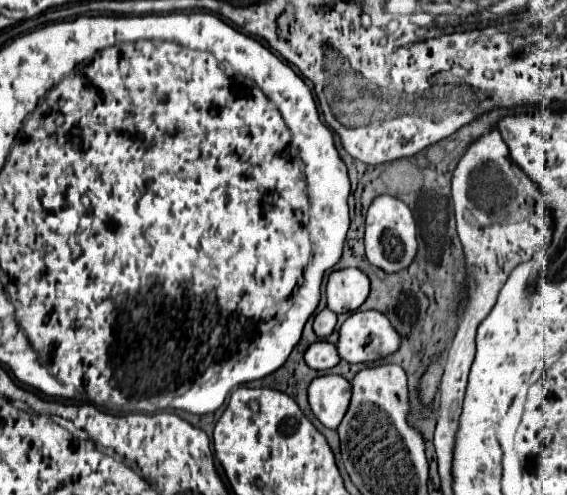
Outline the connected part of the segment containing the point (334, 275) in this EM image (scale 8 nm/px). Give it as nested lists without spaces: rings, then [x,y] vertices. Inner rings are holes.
[[[360,269],[332,271],[326,283],[326,305],[334,313],[356,311],[368,297],[370,281]]]

